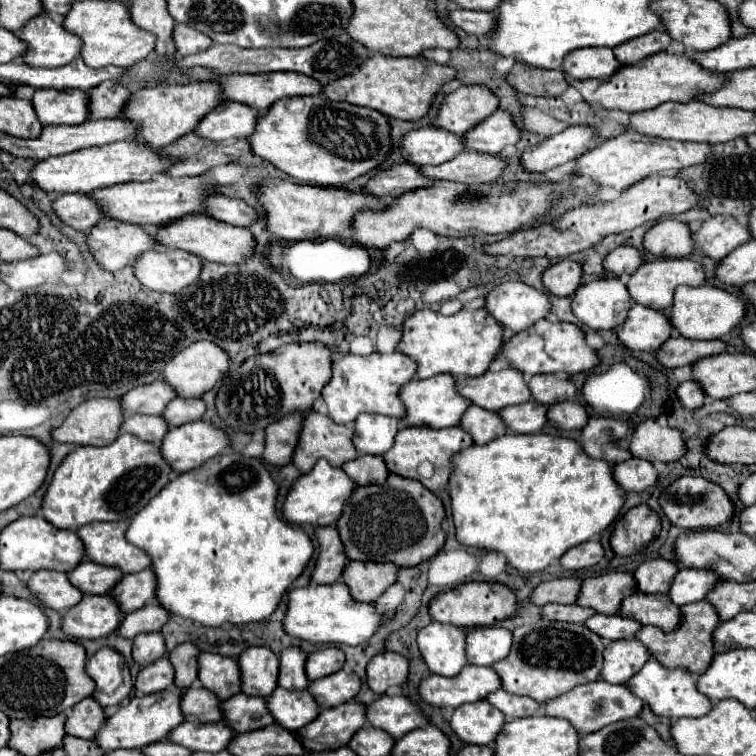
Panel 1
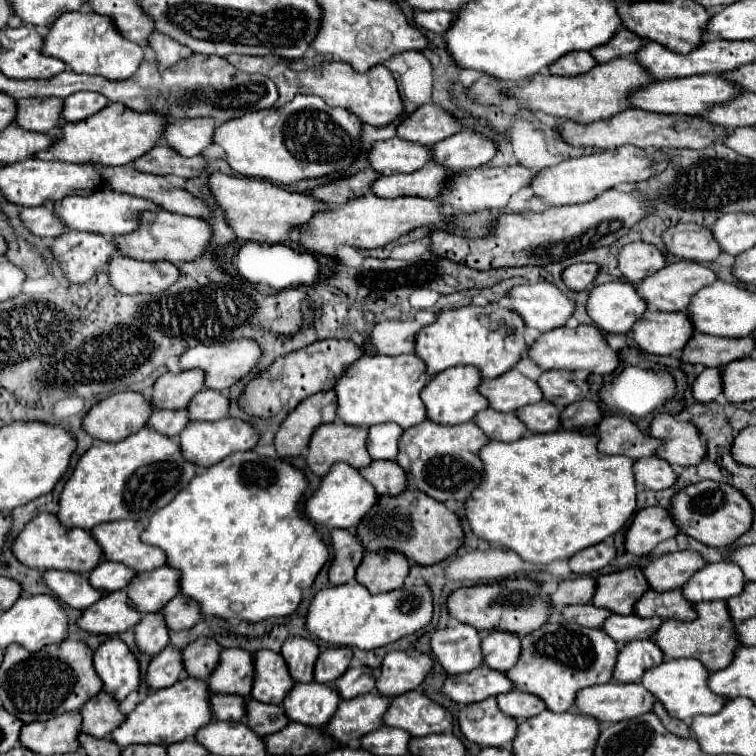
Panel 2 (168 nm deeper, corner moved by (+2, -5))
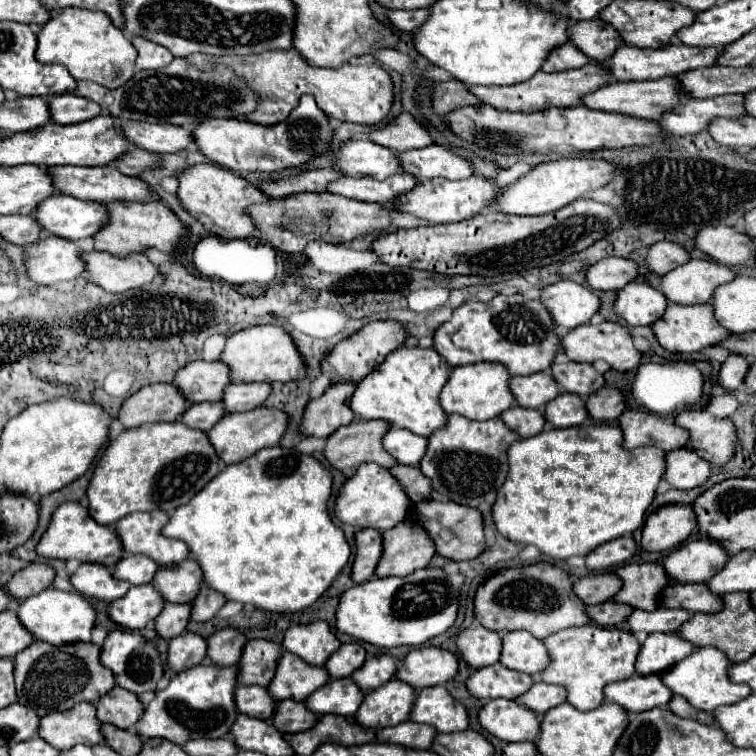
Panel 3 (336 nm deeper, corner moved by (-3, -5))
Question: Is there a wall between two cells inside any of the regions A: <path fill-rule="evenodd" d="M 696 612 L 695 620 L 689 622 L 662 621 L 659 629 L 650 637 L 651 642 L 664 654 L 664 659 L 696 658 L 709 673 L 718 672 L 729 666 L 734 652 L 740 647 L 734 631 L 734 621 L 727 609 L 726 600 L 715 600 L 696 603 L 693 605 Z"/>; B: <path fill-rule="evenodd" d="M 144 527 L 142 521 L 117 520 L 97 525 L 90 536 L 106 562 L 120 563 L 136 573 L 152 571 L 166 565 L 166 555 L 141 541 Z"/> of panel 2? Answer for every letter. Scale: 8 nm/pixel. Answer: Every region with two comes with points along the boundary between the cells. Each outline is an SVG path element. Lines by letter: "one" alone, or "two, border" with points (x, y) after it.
A: one
B: one

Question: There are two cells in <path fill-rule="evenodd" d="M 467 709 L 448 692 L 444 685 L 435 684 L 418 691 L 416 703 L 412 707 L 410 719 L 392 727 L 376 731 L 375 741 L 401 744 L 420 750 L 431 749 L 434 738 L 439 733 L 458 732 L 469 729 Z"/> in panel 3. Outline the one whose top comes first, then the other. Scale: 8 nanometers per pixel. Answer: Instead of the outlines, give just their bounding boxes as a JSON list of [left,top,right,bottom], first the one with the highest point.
[[410,684,469,733],[375,719,438,750]]

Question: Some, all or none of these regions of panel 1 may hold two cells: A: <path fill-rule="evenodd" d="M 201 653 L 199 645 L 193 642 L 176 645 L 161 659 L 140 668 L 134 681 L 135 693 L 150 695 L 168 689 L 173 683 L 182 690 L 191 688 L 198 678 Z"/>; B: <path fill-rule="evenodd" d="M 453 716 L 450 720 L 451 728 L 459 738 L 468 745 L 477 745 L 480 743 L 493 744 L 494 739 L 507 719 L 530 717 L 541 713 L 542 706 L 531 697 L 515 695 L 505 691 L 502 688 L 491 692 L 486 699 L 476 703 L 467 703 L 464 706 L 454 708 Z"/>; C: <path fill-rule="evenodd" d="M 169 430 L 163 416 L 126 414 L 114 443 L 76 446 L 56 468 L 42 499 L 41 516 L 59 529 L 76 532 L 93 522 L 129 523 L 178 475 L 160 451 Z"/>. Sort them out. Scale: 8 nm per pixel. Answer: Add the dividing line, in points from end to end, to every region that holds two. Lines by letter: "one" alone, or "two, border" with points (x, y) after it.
A: two, border (167, 653), (168, 660), (172, 664), (174, 671), (174, 682)
B: two, border (485, 699), (496, 707), (507, 718)
C: two, border (121, 432), (134, 434), (143, 440), (154, 442), (159, 446)

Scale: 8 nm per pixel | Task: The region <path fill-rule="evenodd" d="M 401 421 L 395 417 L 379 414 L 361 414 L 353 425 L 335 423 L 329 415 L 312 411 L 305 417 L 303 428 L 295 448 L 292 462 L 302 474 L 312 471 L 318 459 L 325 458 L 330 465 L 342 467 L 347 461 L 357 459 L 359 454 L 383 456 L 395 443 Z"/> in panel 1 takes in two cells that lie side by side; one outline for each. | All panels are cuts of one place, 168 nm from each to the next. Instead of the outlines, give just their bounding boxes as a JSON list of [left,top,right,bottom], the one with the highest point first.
[[292,411,359,474],[353,414,401,456]]

